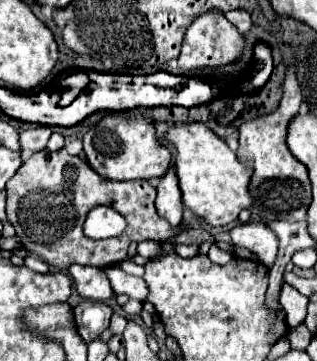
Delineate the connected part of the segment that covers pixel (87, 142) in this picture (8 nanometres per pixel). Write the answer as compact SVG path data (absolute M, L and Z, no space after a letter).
M106 115L84 135L84 153L88 165L102 177L114 181L156 179L162 177L170 165L170 151L158 143L150 119L124 119L120 115Z

